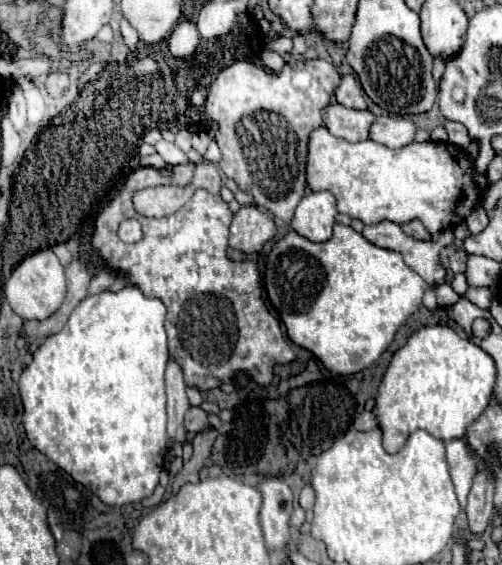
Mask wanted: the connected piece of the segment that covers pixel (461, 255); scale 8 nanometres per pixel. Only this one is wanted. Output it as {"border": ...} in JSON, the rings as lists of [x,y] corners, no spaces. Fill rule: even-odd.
{"border":[[[457,250],[449,260],[451,260],[451,264],[449,264],[449,268],[453,270],[453,272],[465,272],[465,262],[467,262],[467,252],[465,250]]]}

